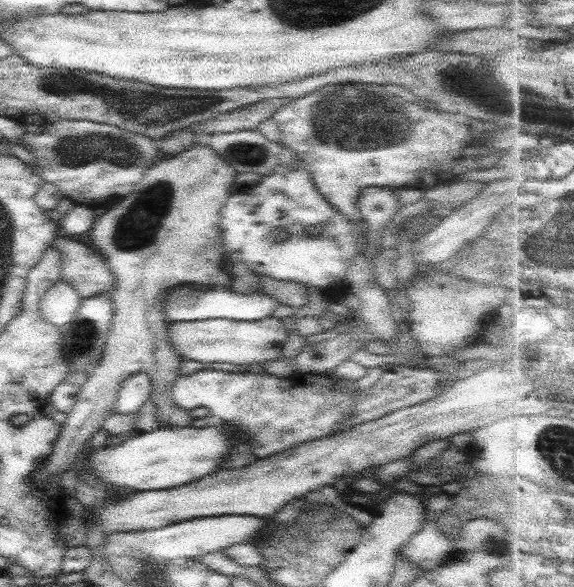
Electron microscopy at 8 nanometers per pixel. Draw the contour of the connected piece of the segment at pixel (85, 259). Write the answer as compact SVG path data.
M56 236L52 245L61 257L61 279L70 282L83 299L111 295L116 289L116 278L108 260L90 244Z

